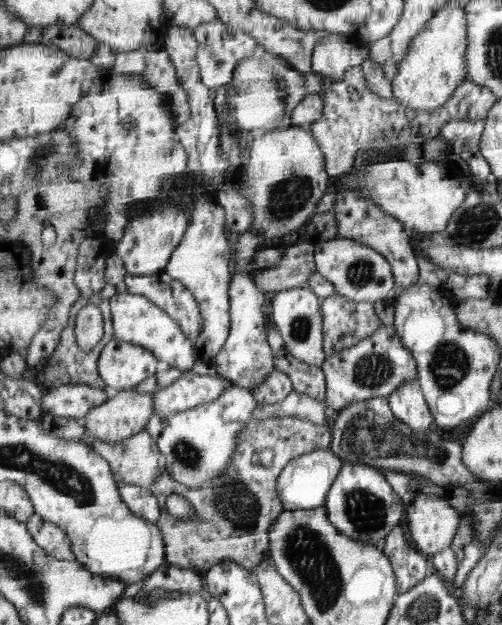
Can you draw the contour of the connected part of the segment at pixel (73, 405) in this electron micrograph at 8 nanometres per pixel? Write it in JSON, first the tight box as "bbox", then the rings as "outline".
{"bbox":[42,384,113,425],"outline":[[[62,384],[45,389],[42,398],[42,412],[52,413],[55,417],[74,418],[82,425],[92,408],[102,406],[113,395],[105,385]]]}

